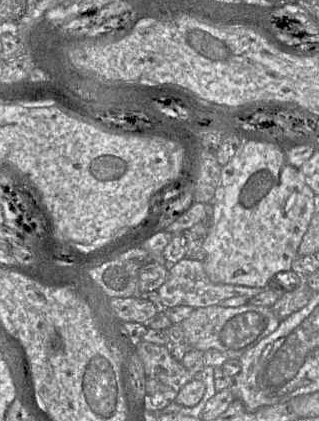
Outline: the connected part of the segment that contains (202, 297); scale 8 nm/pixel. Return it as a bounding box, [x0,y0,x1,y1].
[157,257,266,309]

